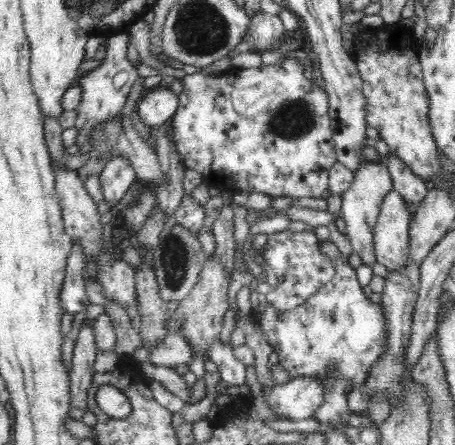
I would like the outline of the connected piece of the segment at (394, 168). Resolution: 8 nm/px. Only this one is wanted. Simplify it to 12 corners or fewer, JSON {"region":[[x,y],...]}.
{"region":[[393,153],[385,159],[393,189],[407,203],[422,203],[429,182]]}

